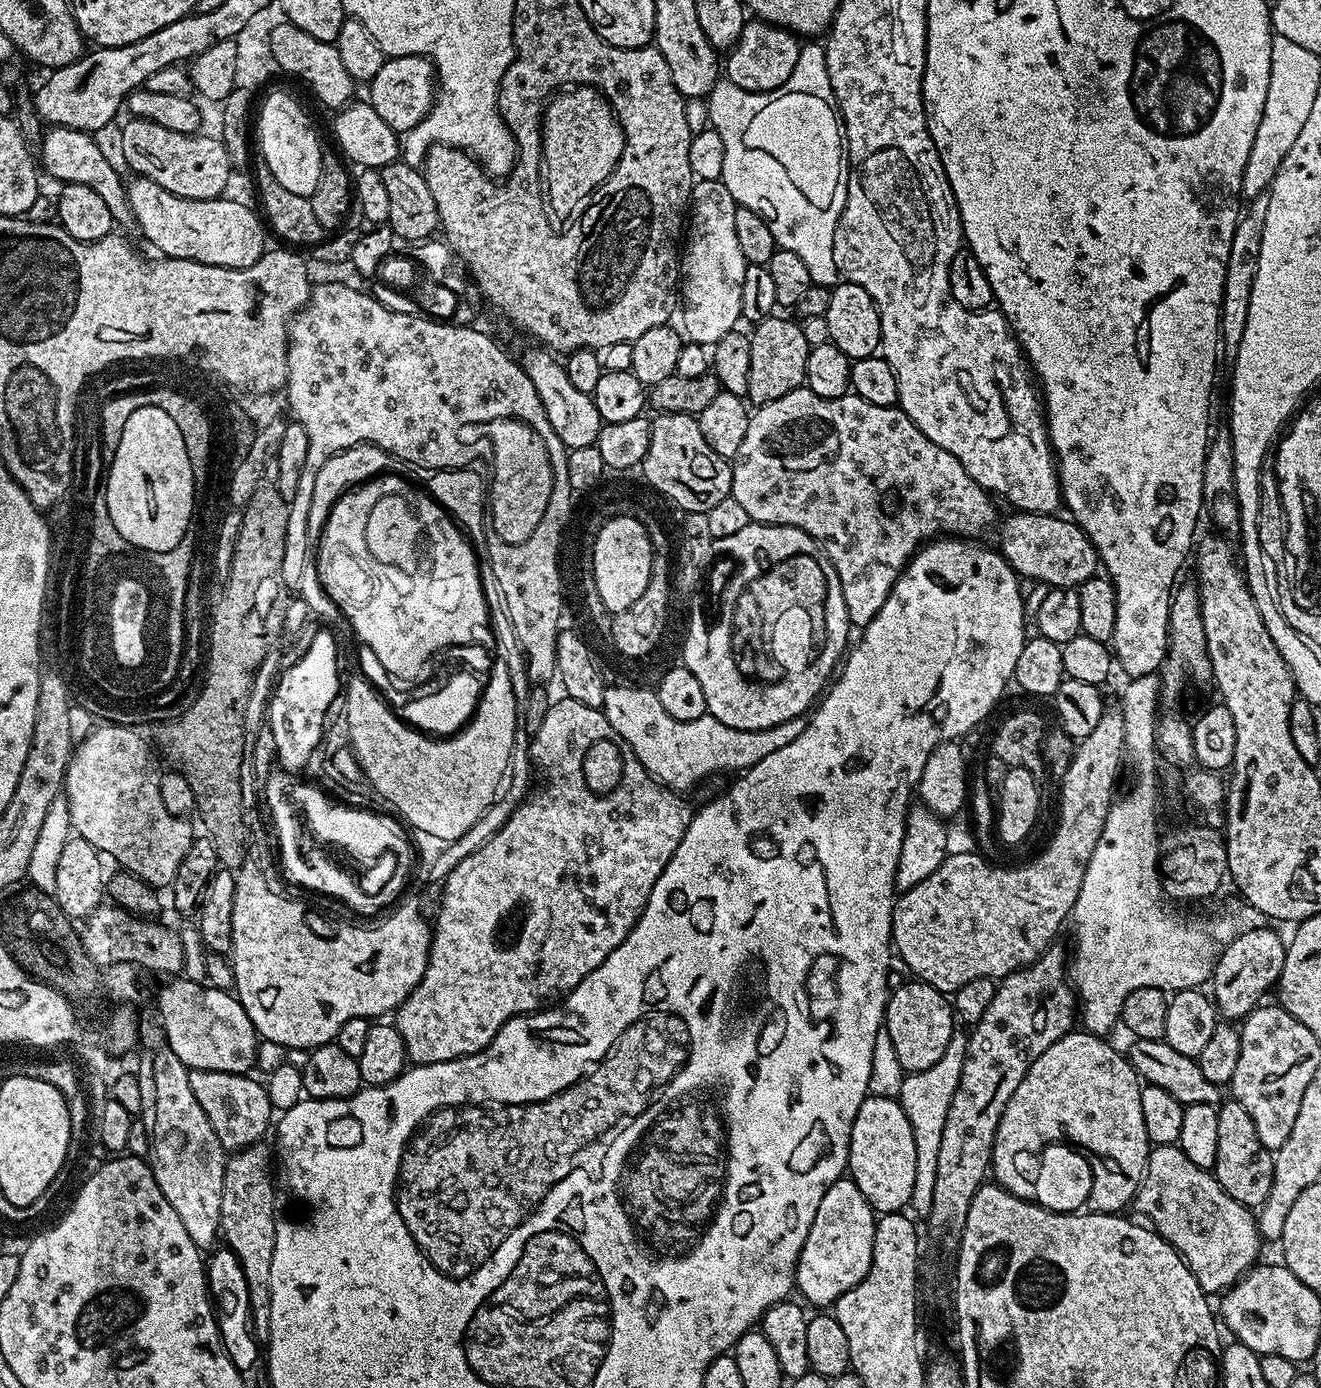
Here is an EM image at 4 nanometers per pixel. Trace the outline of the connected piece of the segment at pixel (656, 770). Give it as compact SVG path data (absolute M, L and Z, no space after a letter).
M628 684L605 687L602 711L613 733L628 743L627 751L636 755L645 770L661 784L681 794L688 794L695 784L702 783L707 776L749 770L767 755L794 742L802 727L801 718L790 718L766 730L737 730L707 714L690 722L678 722L662 710L662 702L658 702L651 687L631 688Z

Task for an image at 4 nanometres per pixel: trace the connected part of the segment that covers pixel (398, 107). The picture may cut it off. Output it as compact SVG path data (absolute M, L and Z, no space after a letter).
M389 56L385 59L382 70L374 74L374 78L367 85L367 103L374 110L378 110L378 118L386 122L398 134L409 132L432 108L438 81L436 69L432 67L427 56Z

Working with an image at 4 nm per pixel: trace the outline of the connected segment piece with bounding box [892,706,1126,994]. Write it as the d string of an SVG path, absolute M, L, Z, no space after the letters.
M1119 706L1105 707L1102 718L1098 718L1098 726L1090 730L1086 739L1077 743L1070 770L1066 770L1059 781L1060 817L1056 820L1056 833L1049 838L1048 848L1042 849L1029 864L999 868L983 855L953 851L944 857L930 878L922 878L918 886L905 888L902 894L897 895L892 908L892 943L898 960L912 971L915 979L934 986L939 992L955 994L959 988L966 986L966 982L974 982L974 978L990 978L999 982L1011 972L1027 968L1046 949L1053 947L1055 940L1052 939L1072 915L1078 890L1082 890L1082 878L1086 874L1090 854L1094 854L1094 846L1098 846L1098 838L1102 838L1106 814L1112 809L1116 775L1120 772L1120 762L1122 764L1126 758L1125 738L1122 710Z

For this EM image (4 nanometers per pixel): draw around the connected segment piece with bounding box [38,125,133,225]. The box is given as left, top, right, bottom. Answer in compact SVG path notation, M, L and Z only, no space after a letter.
M53 125L43 133L38 155L41 167L54 179L60 180L59 183L90 186L102 198L102 202L106 202L117 225L130 224L133 219L125 181L118 176L117 170L95 140L97 139L91 133Z

